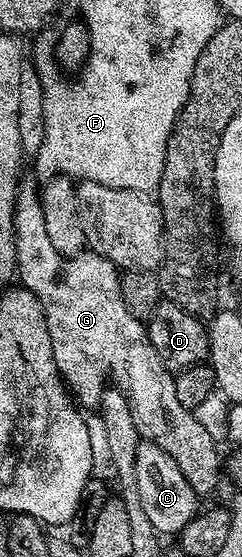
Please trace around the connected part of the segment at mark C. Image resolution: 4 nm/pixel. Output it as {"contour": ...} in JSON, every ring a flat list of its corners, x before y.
{"contour":[[143,440,137,446,136,472,138,495,141,497,141,507,145,509,145,514,152,524,153,530,157,530,160,537,174,537,183,531,183,527,192,520,194,516,200,515,200,497,196,496,195,491,181,474,177,467,177,462,161,450,161,446,154,444,152,440]]}

